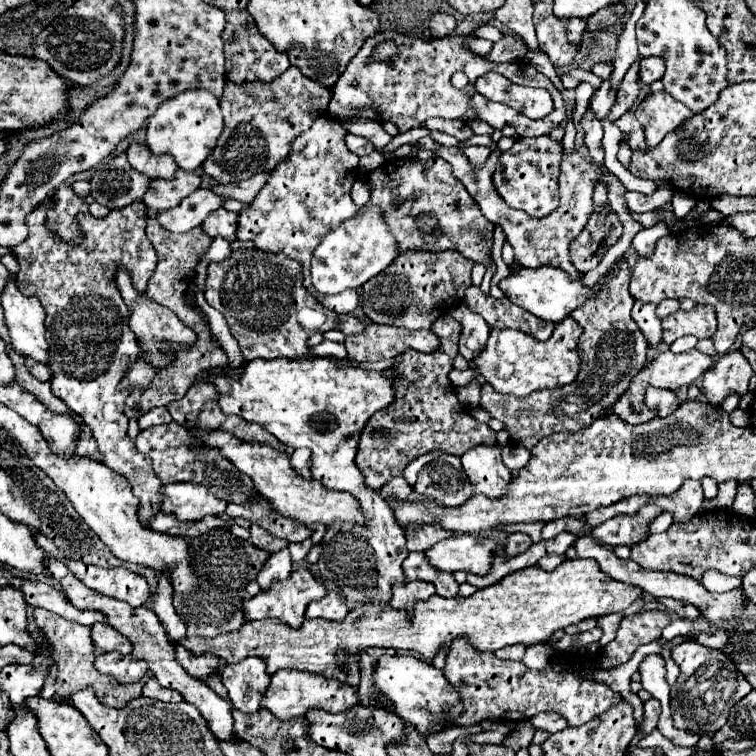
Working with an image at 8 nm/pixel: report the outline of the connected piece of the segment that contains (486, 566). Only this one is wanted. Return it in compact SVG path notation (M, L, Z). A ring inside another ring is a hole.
M463 534L437 542L425 554L437 570L443 572L461 570L461 572L485 576L491 570L497 548L499 544L491 538L483 538L477 534Z

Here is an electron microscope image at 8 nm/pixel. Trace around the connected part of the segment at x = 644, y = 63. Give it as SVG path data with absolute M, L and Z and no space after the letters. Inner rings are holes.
M643 58L641 60L641 70L639 70L639 78L643 84L651 84L655 80L661 80L665 72L665 64L659 58Z

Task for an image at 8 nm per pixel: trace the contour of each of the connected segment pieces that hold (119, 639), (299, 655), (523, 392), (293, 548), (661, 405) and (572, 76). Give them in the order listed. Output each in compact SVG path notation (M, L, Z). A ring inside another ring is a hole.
M95 622L93 630L91 630L91 638L95 642L95 646L103 652L121 652L121 654L129 654L131 652L131 642L119 634L115 628L111 628L109 624L103 622Z
M575 558L575 560L565 560L561 566L557 566L551 572L543 570L539 566L531 566L531 568L513 572L513 574L505 576L503 580L499 580L497 584L487 586L483 590L477 590L469 598L459 598L459 596L441 598L441 596L433 594L429 600L417 600L413 604L413 618L409 618L409 612L405 608L395 610L389 604L385 604L385 606L365 604L365 606L353 608L345 616L345 620L339 620L339 622L329 622L329 620L317 618L317 620L305 620L301 628L291 628L291 626L283 624L281 620L255 620L255 622L243 624L243 628L239 628L239 632L221 634L211 640L185 638L181 644L187 650L191 650L193 656L203 656L207 650L213 656L223 658L227 664L237 664L249 656L257 656L257 658L265 660L267 674L275 674L281 668L295 668L295 670L305 670L305 672L313 672L313 674L335 676L337 680L357 688L359 686L359 656L367 648L377 646L377 648L395 648L395 650L399 650L399 648L415 650L429 662L435 658L439 648L443 648L443 646L449 648L451 642L459 636L465 638L475 650L481 650L481 652L495 652L495 650L511 646L511 644L533 646L533 644L549 640L553 636L553 632L567 628L569 624L575 624L579 620L597 618L597 616L605 616L605 614L613 614L613 612L623 612L641 596L641 592L643 590L639 586L629 586L629 584L611 580L605 572L599 570L595 560ZM339 650L347 654L343 664L335 658L335 654Z
M565 316L559 324L555 324L553 336L545 342L539 342L525 332L519 330L491 330L487 348L479 356L479 360L473 360L477 364L479 374L501 394L513 394L513 396L527 396L535 390L545 388L559 388L565 384L571 384L571 380L579 374L579 336L583 330L571 316Z
M307 538L307 540L303 540L303 542L299 542L299 544L289 544L289 552L291 552L291 558L295 560L295 562L301 562L305 556L307 556L307 552L309 552L309 548L313 546L313 542Z
M647 388L645 404L649 408L655 408L659 412L659 416L669 416L671 412L675 412L679 408L681 400L675 396L675 392L667 392L667 390L659 390L659 388Z
M574 69L569 74L560 77L566 89L571 89L571 84L579 84L582 81L589 81L593 87L600 87L602 80L595 76L591 71L584 69Z

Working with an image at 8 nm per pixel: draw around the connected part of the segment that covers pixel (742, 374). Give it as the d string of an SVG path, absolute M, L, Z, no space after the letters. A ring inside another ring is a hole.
M733 350L731 354L721 356L703 374L701 392L709 404L721 406L723 400L731 394L745 396L751 376L751 366L747 364L747 360L743 360L743 354L739 350Z

